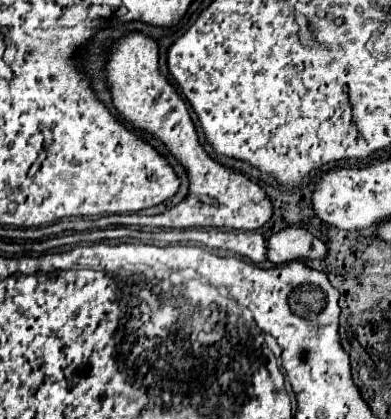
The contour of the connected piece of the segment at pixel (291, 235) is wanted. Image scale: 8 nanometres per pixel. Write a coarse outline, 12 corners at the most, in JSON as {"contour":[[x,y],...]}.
{"contour":[[286,227],[268,239],[270,261],[324,259],[328,247],[306,229]]}

